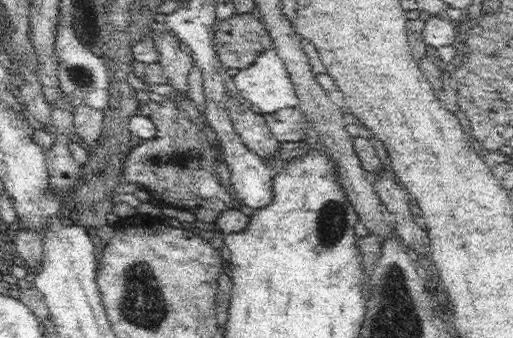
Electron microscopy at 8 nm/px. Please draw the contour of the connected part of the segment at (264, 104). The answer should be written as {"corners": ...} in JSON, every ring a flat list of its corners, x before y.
{"corners":[[274,48,259,51,253,62,245,70,241,70,241,74,237,74,233,79,241,96,257,106,263,113,298,106,297,91,293,79,291,79,291,73,289,73,283,58]]}

